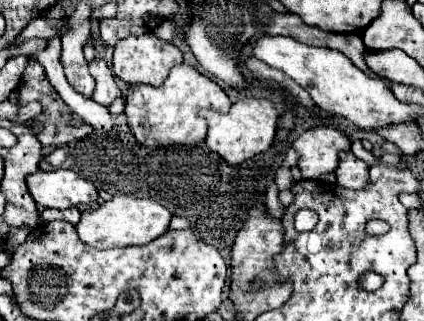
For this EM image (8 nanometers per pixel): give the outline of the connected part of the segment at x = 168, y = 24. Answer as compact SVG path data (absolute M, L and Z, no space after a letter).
M164 20L164 24L158 26L156 36L162 38L162 40L168 40L168 42L174 42L174 38L176 38L176 28L178 28L178 26L176 26L172 20Z

